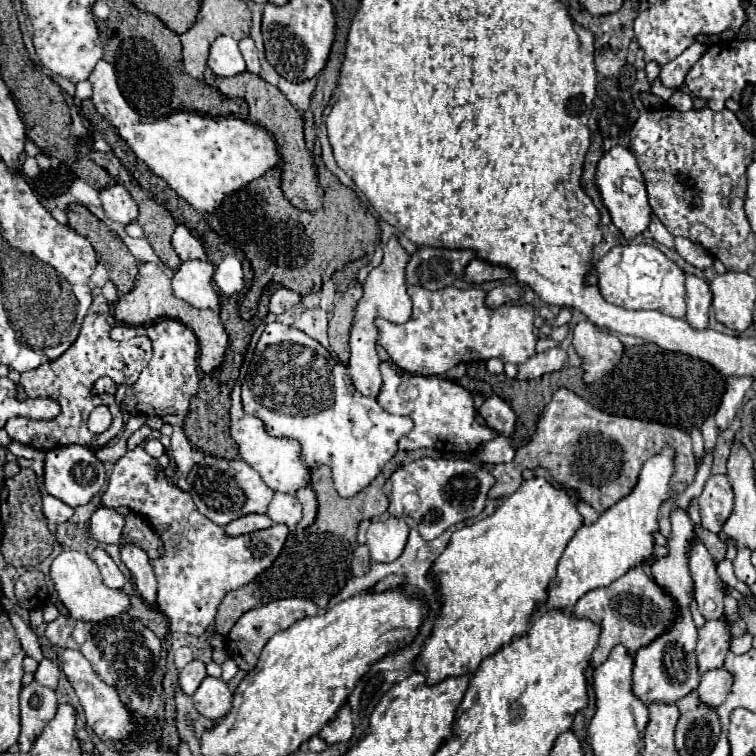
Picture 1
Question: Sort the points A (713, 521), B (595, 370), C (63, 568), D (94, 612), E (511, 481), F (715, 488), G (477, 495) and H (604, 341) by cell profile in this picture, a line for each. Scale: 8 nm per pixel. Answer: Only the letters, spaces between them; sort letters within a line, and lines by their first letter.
A F
B H
C D
E
G

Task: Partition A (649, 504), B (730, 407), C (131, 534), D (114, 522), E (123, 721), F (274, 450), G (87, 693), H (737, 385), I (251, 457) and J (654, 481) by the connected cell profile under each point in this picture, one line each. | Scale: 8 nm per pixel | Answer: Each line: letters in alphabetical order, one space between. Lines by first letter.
A J
B H
C
D
E G
F I

